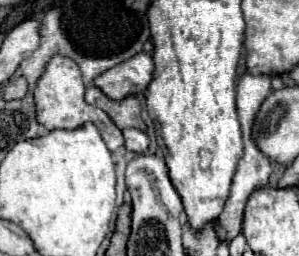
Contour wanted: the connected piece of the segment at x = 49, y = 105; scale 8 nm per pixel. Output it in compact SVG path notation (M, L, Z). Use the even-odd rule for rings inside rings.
M54 56L48 66L46 66L46 72L44 76L40 78L38 82L38 88L34 92L34 98L36 98L36 108L38 108L38 122L42 126L46 126L48 130L56 130L56 128L62 128L62 130L74 130L74 128L80 128L82 124L86 122L92 122L98 126L106 146L110 152L116 152L120 146L124 146L124 136L122 136L122 130L110 120L110 116L96 108L96 106L90 106L86 104L84 100L84 92L86 92L86 86L82 82L82 74L78 70L78 66L70 60L70 58L64 58L64 56Z

